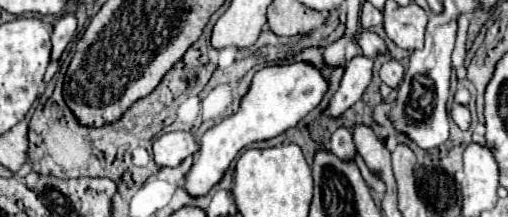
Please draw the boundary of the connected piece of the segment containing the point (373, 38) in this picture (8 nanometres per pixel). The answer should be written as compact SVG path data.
M363 31L363 33L361 33L359 47L361 47L363 55L365 55L365 57L371 57L371 59L375 59L377 55L387 53L385 41L383 41L381 37L377 37L373 31Z

